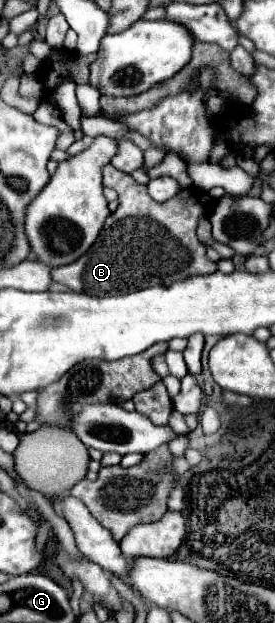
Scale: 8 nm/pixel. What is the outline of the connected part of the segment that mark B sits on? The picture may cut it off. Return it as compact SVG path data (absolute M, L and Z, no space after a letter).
M113 165L103 167L103 187L113 187L117 191L117 211L107 217L97 241L81 259L53 269L53 281L77 293L105 297L141 291L151 285L169 287L181 279L217 271L217 263L207 259L205 245L199 243L195 235L199 217L209 215L209 209L215 205L199 187L181 189L173 199L157 203L149 197L145 185L135 183L131 175L117 171Z

